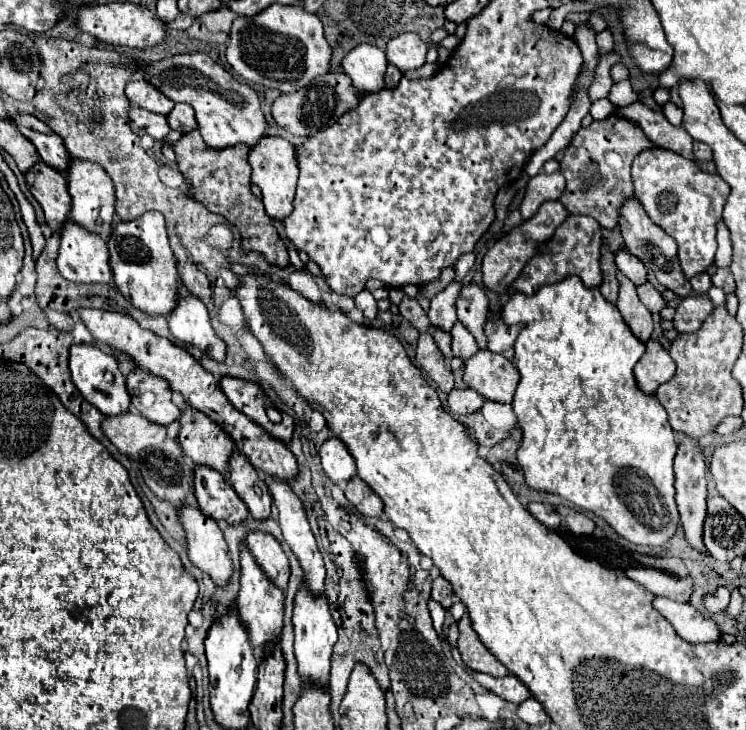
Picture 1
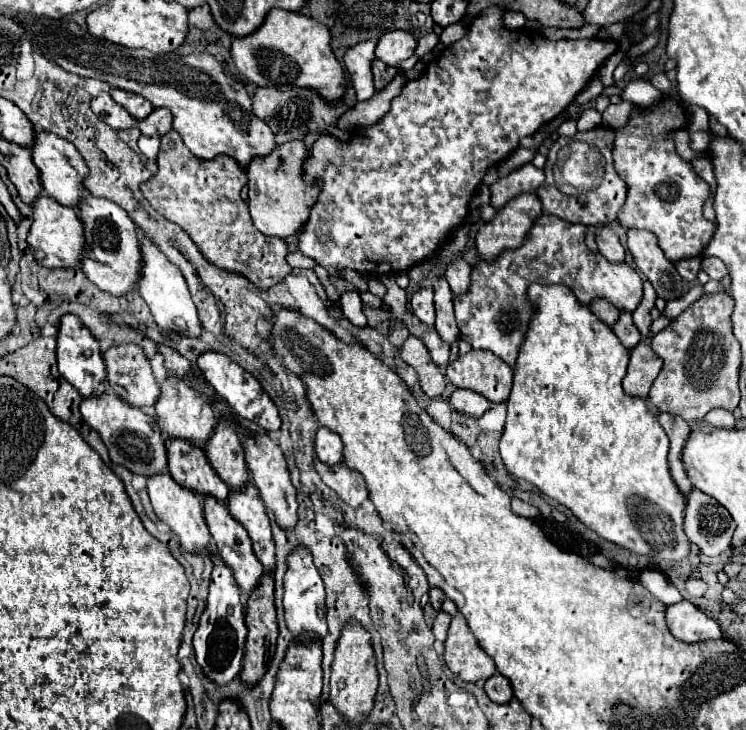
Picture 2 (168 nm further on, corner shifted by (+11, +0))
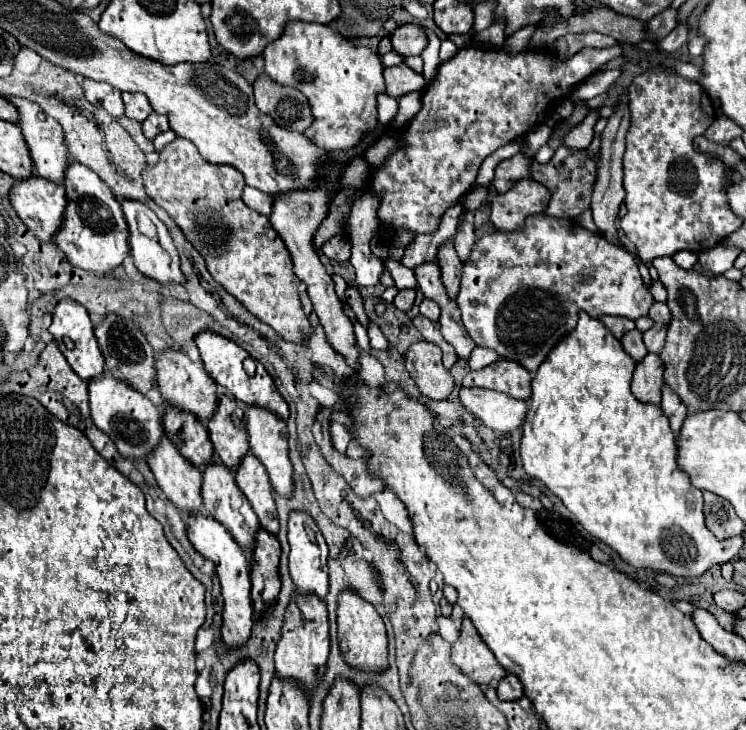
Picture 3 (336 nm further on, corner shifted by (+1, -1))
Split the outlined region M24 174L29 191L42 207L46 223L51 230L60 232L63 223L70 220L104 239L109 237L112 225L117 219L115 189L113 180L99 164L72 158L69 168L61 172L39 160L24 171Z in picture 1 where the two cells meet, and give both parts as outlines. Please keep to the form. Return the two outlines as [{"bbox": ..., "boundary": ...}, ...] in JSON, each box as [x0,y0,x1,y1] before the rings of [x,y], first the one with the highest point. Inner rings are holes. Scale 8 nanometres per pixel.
[{"bbox":[65,159,117,239],"boundary":[[[71,159],[69,168],[65,171],[67,190],[71,196],[71,208],[68,220],[84,227],[88,232],[99,234],[107,239],[111,233],[112,225],[117,219],[115,211],[115,189],[113,180],[103,167],[89,160]]]},{"bbox":[24,160,71,232],"boundary":[[[39,160],[24,171],[24,174],[29,191],[45,213],[47,225],[51,230],[60,232],[61,226],[68,220],[71,208],[65,172],[58,171]]]}]

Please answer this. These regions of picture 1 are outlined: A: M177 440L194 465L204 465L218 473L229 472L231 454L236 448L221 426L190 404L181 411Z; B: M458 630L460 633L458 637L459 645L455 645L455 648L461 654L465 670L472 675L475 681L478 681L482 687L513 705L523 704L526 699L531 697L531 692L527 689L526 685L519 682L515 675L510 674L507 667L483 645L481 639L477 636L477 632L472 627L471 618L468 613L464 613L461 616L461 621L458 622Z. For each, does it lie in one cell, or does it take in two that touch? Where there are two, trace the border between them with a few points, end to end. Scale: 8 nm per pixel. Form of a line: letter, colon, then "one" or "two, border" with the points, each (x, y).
A: one
B: two, border (466, 668), (495, 676), (509, 674)

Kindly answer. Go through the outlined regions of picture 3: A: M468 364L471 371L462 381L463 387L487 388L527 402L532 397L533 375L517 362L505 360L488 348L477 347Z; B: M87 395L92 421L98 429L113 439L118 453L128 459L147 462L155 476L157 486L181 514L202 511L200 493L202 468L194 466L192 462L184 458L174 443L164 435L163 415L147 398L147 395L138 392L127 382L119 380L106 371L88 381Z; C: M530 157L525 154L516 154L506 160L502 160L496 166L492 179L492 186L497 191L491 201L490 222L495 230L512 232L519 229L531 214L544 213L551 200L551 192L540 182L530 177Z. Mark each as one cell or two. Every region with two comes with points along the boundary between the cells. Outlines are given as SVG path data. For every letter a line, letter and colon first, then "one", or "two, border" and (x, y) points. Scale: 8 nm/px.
A: two, border (501, 359), (481, 368), (471, 370)
B: two, border (163, 434), (157, 445), (144, 459)
C: two, border (529, 177), (519, 178), (507, 190), (497, 194)

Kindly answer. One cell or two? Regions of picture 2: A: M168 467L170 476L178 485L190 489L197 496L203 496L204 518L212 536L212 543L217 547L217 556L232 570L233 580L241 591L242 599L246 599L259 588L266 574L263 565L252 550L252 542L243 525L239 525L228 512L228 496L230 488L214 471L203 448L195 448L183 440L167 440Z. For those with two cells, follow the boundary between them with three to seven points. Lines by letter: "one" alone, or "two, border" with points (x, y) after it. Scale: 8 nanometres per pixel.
A: two, border (203, 498), (211, 496), (226, 504)

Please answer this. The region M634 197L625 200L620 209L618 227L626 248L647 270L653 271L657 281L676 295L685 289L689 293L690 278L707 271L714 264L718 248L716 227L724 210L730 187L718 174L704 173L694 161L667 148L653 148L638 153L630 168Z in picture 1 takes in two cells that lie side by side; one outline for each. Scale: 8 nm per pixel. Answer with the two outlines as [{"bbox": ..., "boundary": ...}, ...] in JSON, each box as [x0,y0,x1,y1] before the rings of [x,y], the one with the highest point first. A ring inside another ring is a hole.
[{"bbox":[630,148,730,278],"boundary":[[[667,148],[638,153],[630,172],[634,196],[641,202],[645,213],[675,239],[684,276],[693,278],[706,272],[714,264],[718,248],[716,227],[730,193],[729,185],[718,174],[704,173],[694,161]]]},{"bbox":[618,197,690,295],"boundary":[[[634,197],[625,200],[620,209],[620,219],[618,222],[620,235],[625,241],[626,248],[630,253],[638,258],[647,270],[653,271],[657,281],[661,282],[666,290],[671,290],[676,295],[681,295],[679,291],[685,289],[689,293],[690,278],[684,276],[680,261],[678,259],[678,245],[666,230],[659,228],[656,223],[645,213],[641,202]]]}]

